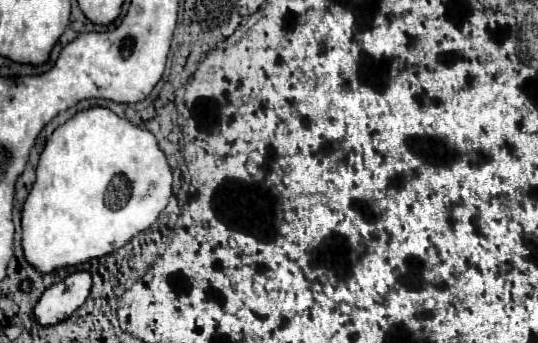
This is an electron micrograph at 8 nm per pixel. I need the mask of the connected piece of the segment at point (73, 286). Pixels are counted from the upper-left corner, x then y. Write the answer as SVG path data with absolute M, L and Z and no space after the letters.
M88 271L70 273L64 281L50 285L40 297L34 315L40 325L56 325L68 319L78 307L84 305L92 287L92 275Z

